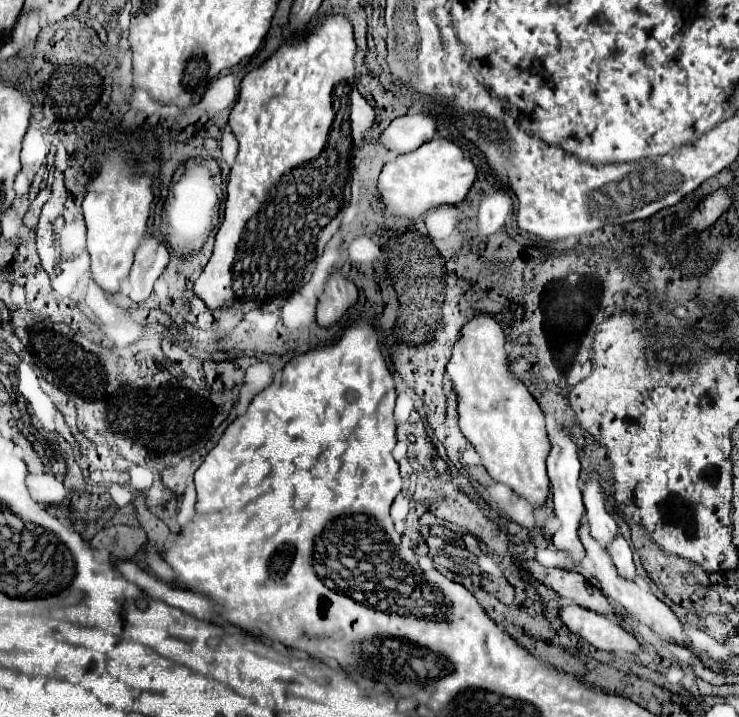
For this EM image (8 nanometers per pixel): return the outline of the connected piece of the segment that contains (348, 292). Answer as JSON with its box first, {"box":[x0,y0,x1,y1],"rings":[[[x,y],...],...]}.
{"box":[317,273,357,329],"rings":[[[333,273],[319,297],[319,307],[317,307],[319,327],[329,329],[355,303],[357,303],[357,287],[351,281],[347,281],[341,273]]]}

